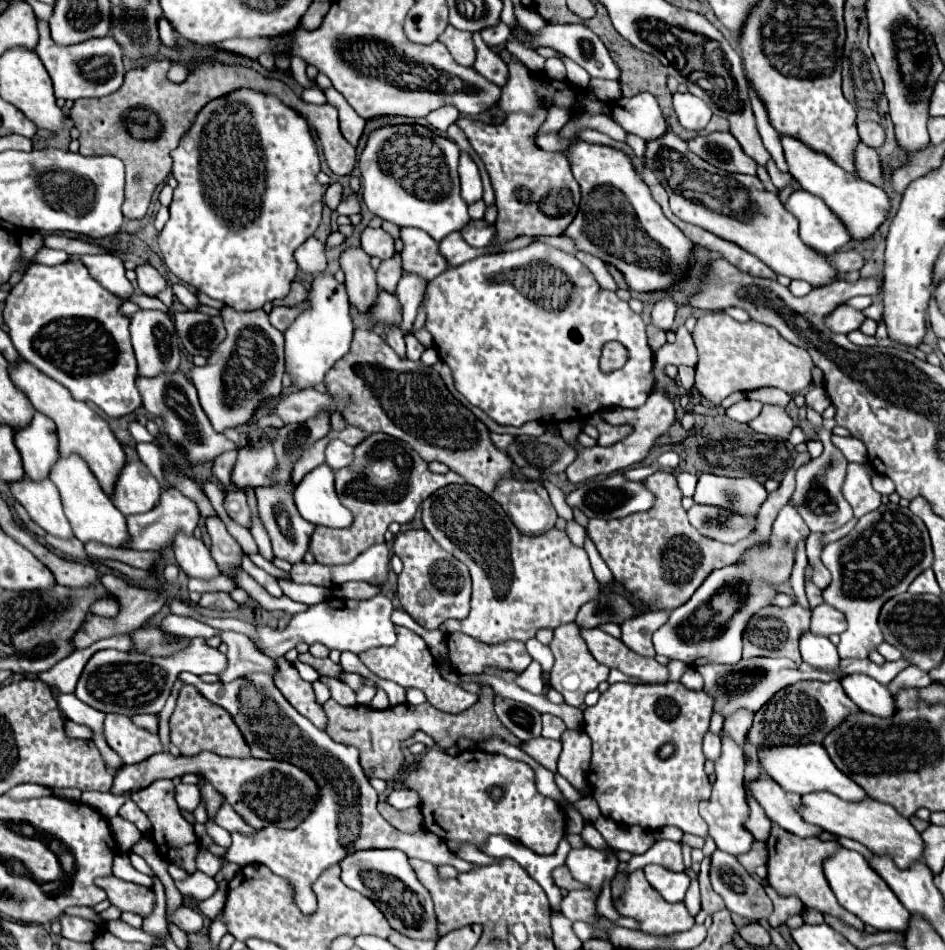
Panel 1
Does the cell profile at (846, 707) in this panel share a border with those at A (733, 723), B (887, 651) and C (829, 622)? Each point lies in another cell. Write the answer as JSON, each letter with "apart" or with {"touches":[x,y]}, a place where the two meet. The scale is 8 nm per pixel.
{"A":{"touches":[750,727]},"B":"apart","C":"apart"}

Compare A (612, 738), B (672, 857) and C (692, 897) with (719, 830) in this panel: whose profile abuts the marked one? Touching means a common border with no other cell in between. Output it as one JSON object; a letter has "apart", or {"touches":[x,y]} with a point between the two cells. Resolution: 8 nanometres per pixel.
{"A":{"touches":[699,812]},"B":"apart","C":"apart"}

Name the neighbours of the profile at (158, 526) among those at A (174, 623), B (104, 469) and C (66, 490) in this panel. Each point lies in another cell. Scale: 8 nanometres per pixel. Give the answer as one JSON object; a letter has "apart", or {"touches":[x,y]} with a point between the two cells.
{"A":"apart","B":"apart","C":{"touches":[127,531]}}

